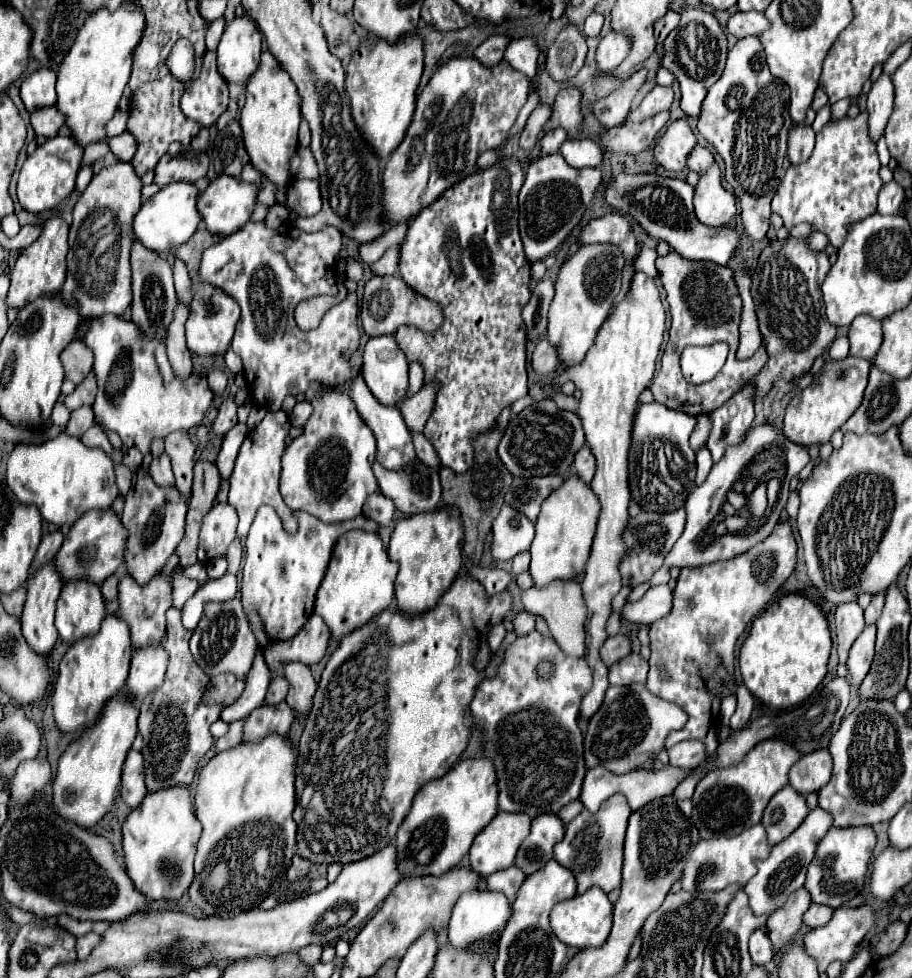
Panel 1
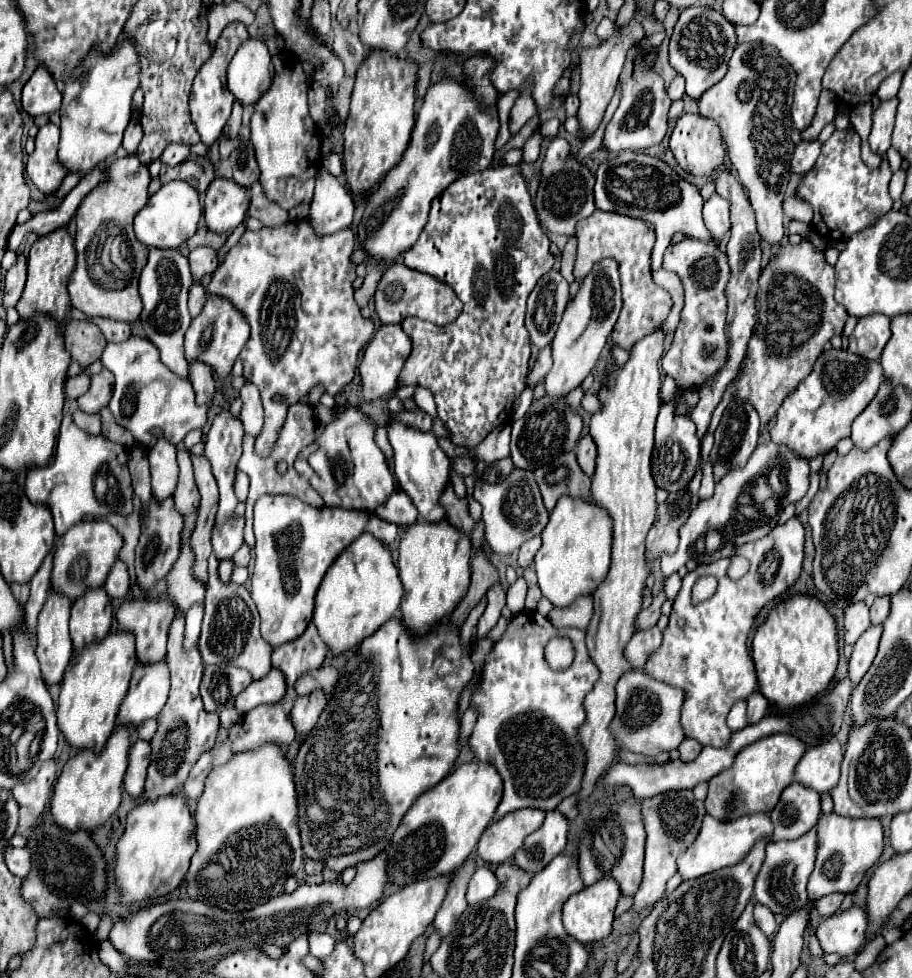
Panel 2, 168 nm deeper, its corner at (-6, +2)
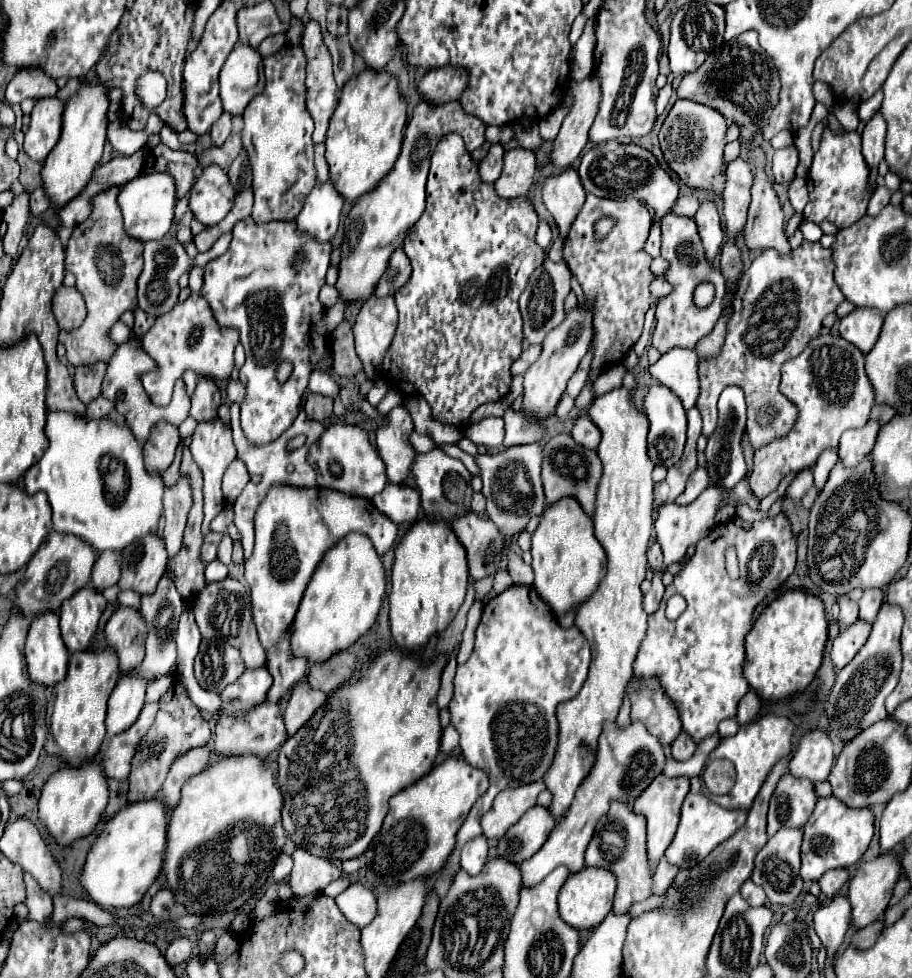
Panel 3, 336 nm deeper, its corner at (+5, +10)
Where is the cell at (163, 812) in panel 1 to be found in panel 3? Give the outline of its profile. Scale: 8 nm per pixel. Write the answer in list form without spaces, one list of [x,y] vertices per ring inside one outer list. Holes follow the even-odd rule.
[[[160,799],[138,801],[120,809],[116,817],[106,823],[104,831],[88,851],[80,875],[80,883],[88,897],[106,909],[136,905],[162,869],[166,827],[166,809]]]

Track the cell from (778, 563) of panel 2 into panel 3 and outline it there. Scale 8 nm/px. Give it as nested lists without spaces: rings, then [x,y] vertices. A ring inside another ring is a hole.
[[[780,513],[774,519],[758,523],[746,523],[734,517],[716,525],[696,545],[696,553],[666,587],[660,609],[648,617],[648,633],[634,661],[634,677],[658,677],[664,693],[678,709],[682,729],[696,743],[718,733],[722,719],[736,717],[736,707],[750,689],[742,675],[742,663],[746,657],[744,637],[752,629],[754,609],[788,579],[794,567],[796,539],[786,515]],[[728,547],[738,551],[738,577],[730,577],[726,571],[724,551]],[[674,593],[682,593],[688,607],[678,619],[670,621],[664,609]]]

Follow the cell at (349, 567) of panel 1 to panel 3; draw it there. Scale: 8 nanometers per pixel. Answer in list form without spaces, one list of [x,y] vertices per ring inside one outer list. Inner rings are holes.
[[[362,533],[348,535],[324,555],[304,591],[304,597],[300,601],[300,607],[292,623],[292,639],[290,639],[292,651],[296,651],[296,655],[306,655],[308,663],[312,665],[312,663],[324,663],[324,659],[330,659],[332,655],[348,649],[374,625],[382,607],[384,593],[386,593],[386,573],[376,549],[372,547],[372,541],[366,539],[366,535]]]

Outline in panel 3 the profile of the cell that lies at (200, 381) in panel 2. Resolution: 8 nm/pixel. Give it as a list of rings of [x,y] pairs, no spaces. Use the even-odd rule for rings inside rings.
[[[200,379],[198,387],[192,395],[192,409],[190,417],[196,421],[210,421],[218,417],[218,407],[220,407],[220,391],[212,379]]]

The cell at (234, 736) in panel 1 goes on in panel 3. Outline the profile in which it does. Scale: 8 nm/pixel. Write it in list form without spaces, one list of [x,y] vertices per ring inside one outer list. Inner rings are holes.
[[[198,747],[198,749],[192,749],[174,761],[174,765],[172,765],[172,769],[170,769],[170,773],[162,785],[162,797],[164,797],[166,809],[174,809],[178,805],[180,791],[182,791],[184,783],[192,775],[198,775],[200,771],[204,771],[208,759],[210,759],[210,749]]]

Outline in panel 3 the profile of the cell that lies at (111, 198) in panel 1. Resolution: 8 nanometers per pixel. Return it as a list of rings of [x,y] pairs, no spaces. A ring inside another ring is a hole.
[[[118,187],[100,193],[94,199],[92,215],[80,223],[66,247],[66,271],[76,275],[76,287],[82,291],[88,307],[84,323],[72,331],[60,331],[60,343],[66,347],[66,359],[70,365],[90,365],[106,361],[116,353],[118,343],[110,339],[112,325],[124,311],[136,309],[136,281],[140,277],[144,259],[142,243],[124,233],[122,213],[116,203]]]

